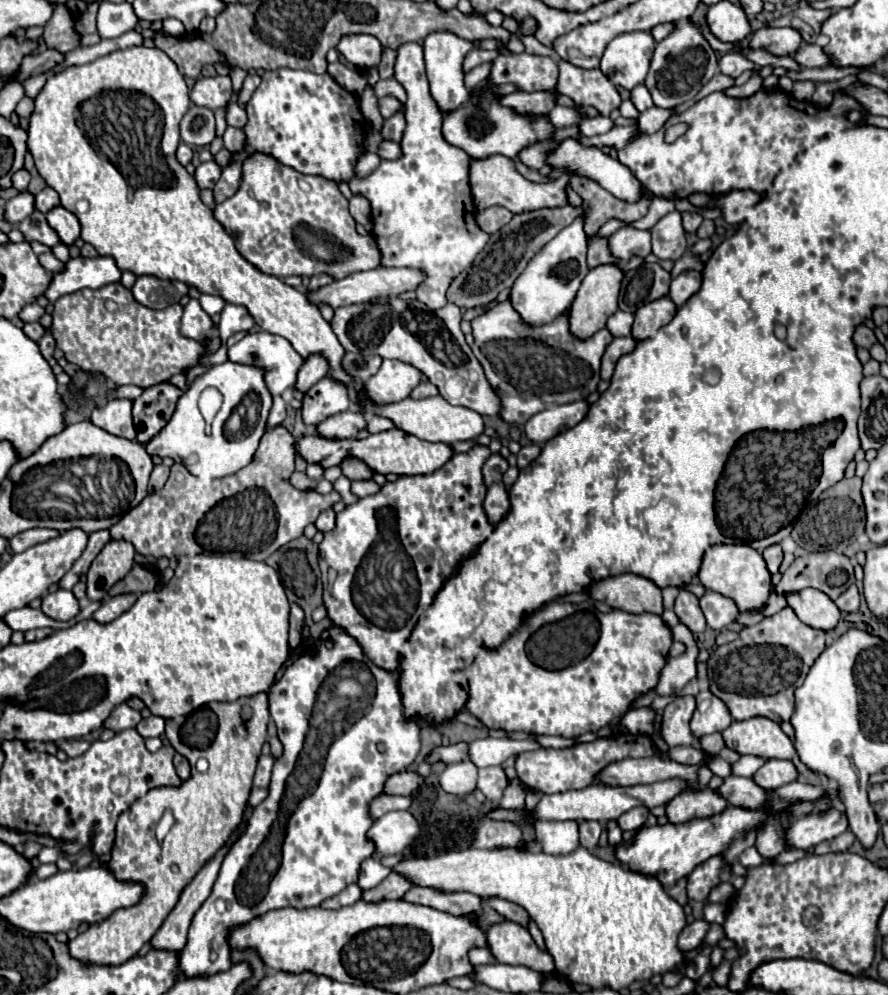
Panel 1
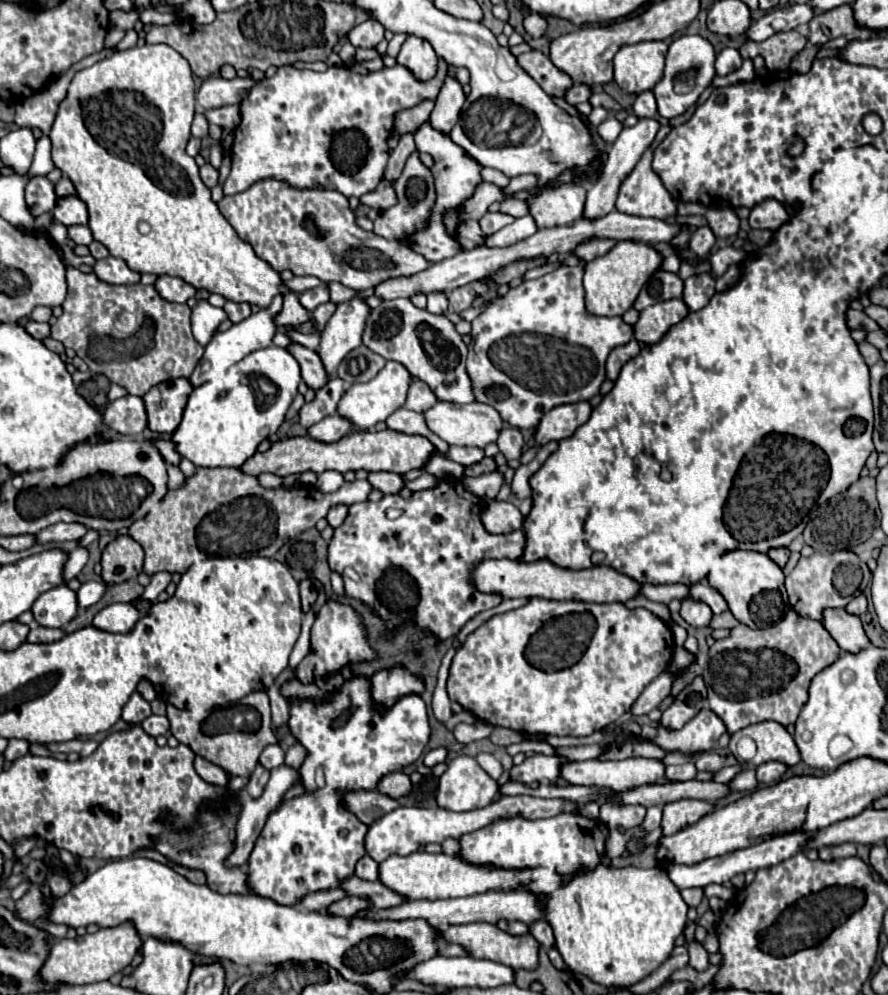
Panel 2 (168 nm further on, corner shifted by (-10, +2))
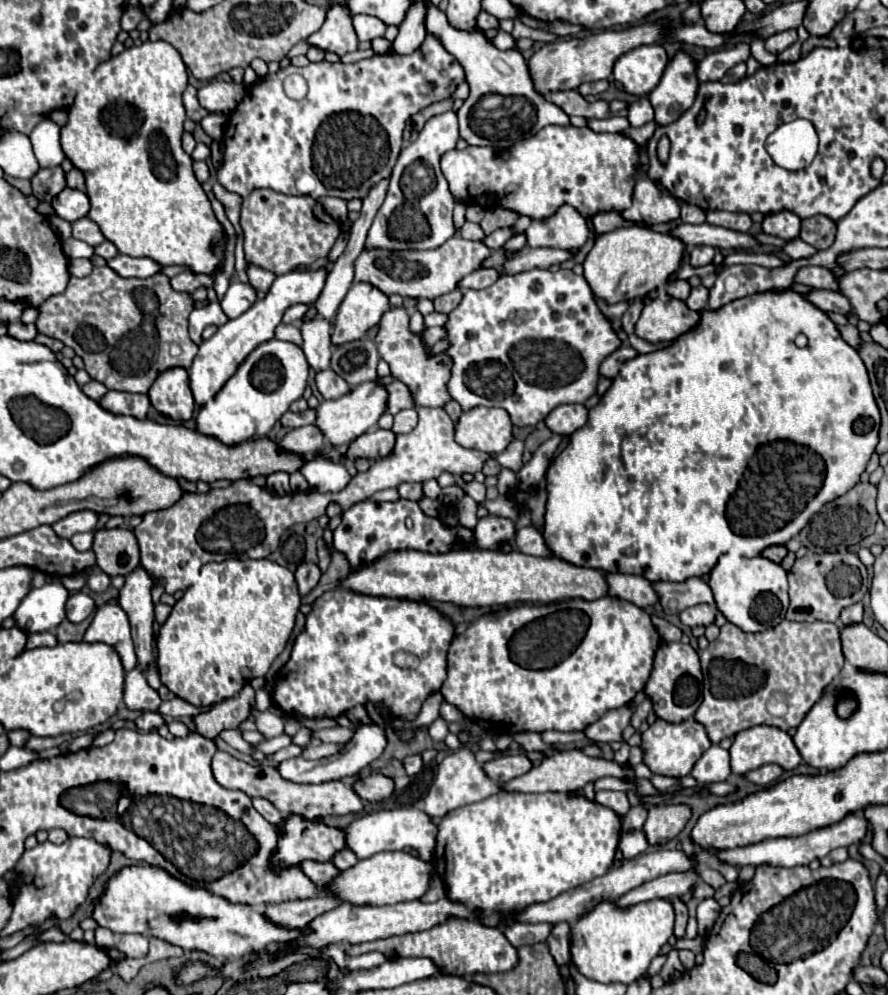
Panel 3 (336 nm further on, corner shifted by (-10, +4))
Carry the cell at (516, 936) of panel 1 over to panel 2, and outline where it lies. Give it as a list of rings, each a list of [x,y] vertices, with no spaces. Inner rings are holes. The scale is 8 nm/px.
[[[470,922],[470,924],[458,924],[458,926],[448,926],[442,930],[442,934],[446,934],[448,942],[456,942],[462,944],[464,948],[470,950],[470,954],[474,958],[484,958],[484,960],[494,960],[506,966],[512,966],[514,970],[536,970],[538,968],[538,950],[540,944],[532,934],[522,934],[522,936],[512,936],[500,928],[496,928],[494,924],[488,922]]]

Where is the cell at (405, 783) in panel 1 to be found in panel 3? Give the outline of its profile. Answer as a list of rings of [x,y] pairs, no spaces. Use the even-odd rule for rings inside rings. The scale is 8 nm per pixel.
[[[370,774],[370,776],[364,776],[364,778],[356,780],[352,788],[362,800],[380,802],[380,800],[384,800],[392,794],[394,782],[386,776],[382,776],[382,774]]]

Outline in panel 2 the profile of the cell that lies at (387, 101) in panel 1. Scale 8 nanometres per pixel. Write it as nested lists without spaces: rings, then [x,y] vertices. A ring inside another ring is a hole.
[[[422,100],[420,104],[412,106],[412,108],[406,108],[406,110],[400,110],[394,118],[394,130],[398,134],[406,134],[406,132],[414,132],[424,120],[428,120],[430,116],[430,110],[434,108],[434,102],[432,100]]]

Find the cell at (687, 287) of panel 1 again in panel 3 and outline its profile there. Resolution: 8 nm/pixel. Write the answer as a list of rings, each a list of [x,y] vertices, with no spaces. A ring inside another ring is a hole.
[[[704,286],[692,288],[686,304],[690,310],[704,310],[708,306],[708,288],[704,288]]]

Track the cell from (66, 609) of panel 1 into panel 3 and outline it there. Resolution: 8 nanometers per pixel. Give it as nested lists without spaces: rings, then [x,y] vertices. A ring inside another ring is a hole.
[[[46,582],[40,588],[32,588],[14,612],[16,626],[30,632],[44,632],[56,628],[66,618],[68,590],[62,582]]]

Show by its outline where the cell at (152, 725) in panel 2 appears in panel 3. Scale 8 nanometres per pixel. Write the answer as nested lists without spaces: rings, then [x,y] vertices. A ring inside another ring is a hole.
[[[144,712],[144,714],[140,714],[140,716],[134,720],[134,724],[136,724],[140,730],[156,730],[156,728],[160,728],[160,726],[164,724],[164,720],[162,720],[162,716],[160,716],[158,712]]]

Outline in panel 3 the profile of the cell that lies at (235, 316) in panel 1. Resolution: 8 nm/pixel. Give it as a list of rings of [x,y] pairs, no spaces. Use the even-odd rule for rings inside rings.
[[[232,282],[222,298],[222,310],[228,318],[238,318],[256,302],[256,290],[250,284]]]

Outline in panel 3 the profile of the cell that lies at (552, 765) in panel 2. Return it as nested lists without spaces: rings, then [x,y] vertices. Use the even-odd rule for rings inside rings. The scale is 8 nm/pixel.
[[[524,754],[500,756],[482,764],[482,770],[486,772],[486,776],[496,782],[508,782],[516,776],[526,774],[530,768],[532,768],[532,762]]]

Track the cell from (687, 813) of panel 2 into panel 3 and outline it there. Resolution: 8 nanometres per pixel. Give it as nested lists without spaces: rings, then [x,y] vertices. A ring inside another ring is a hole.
[[[684,804],[652,806],[648,810],[648,818],[642,826],[642,832],[650,846],[662,846],[672,838],[676,838],[688,820],[690,820],[690,808]]]

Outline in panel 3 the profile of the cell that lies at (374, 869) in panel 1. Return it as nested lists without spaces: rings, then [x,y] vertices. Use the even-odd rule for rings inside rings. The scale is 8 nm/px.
[[[344,848],[344,850],[336,852],[336,854],[334,854],[334,858],[332,858],[332,864],[334,864],[338,870],[346,870],[346,868],[354,866],[356,862],[358,862],[358,858],[356,858],[348,848]]]

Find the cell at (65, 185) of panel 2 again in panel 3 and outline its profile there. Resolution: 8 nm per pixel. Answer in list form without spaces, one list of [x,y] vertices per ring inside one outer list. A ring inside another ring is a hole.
[[[72,168],[72,170],[66,174],[66,182],[68,182],[70,188],[76,188],[76,190],[84,190],[84,188],[86,188],[86,184],[84,184],[84,174],[82,174],[82,170],[78,170],[78,168]]]

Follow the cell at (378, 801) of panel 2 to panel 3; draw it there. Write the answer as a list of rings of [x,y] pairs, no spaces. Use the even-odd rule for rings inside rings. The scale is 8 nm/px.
[[[216,752],[212,758],[212,772],[214,778],[220,786],[230,788],[230,790],[240,790],[246,792],[250,798],[266,798],[270,800],[282,814],[296,814],[306,820],[312,818],[326,818],[326,816],[344,816],[344,814],[356,814],[362,810],[362,800],[360,796],[340,780],[332,782],[320,782],[320,784],[296,784],[290,780],[284,780],[278,772],[278,768],[270,762],[264,760],[262,764],[246,764],[242,760],[236,760],[234,756],[226,752]]]

